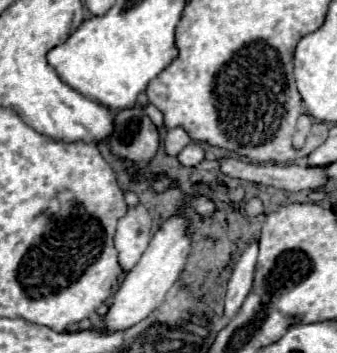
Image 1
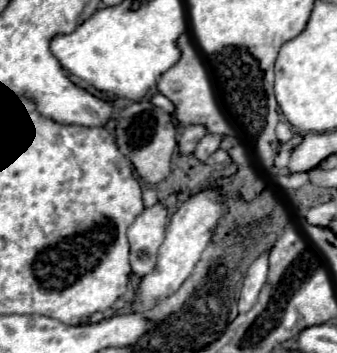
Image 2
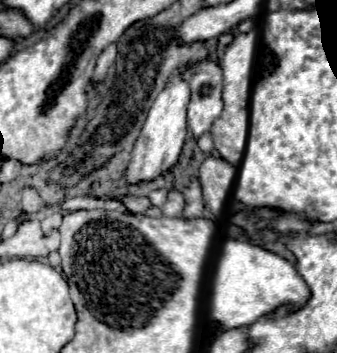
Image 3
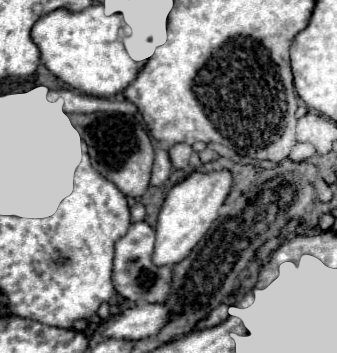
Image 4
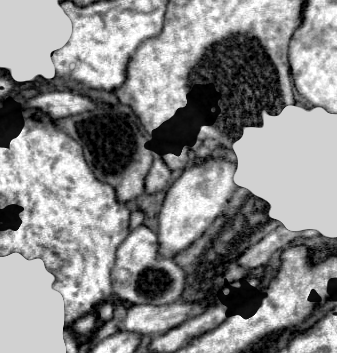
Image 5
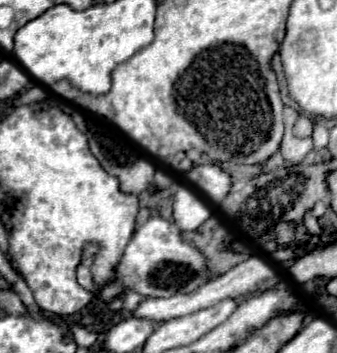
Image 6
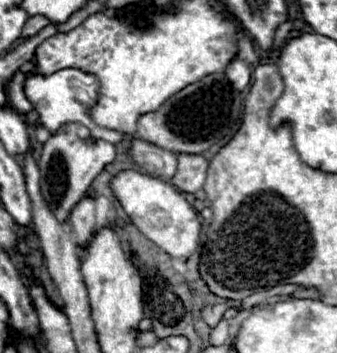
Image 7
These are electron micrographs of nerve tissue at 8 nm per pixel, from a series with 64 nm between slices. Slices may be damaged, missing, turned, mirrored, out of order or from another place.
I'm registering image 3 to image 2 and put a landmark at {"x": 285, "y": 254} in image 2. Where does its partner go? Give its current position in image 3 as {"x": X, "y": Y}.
{"x": 71, "y": 111}

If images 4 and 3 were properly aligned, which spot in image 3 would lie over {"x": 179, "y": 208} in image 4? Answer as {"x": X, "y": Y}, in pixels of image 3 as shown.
{"x": 167, "y": 150}

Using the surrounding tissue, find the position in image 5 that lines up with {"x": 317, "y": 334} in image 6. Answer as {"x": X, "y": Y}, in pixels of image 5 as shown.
{"x": 304, "y": 348}

